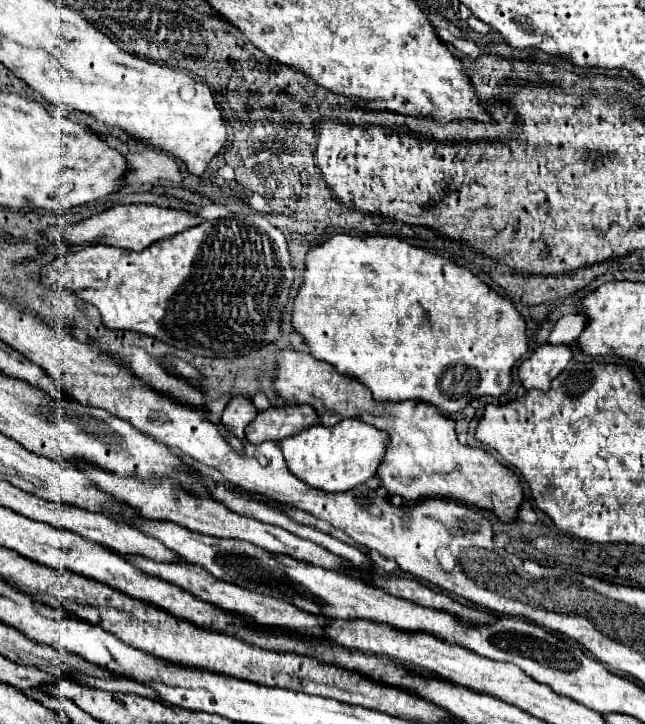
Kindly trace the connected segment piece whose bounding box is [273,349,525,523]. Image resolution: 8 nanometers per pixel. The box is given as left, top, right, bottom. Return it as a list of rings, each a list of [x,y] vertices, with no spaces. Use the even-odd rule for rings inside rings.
[[[297,349],[279,351],[273,387],[287,405],[307,403],[315,407],[319,423],[325,427],[331,427],[349,417],[357,417],[389,433],[385,457],[375,473],[387,497],[401,495],[405,503],[449,499],[467,507],[491,511],[501,523],[517,521],[517,513],[525,501],[525,491],[519,477],[501,465],[491,453],[461,445],[457,441],[455,421],[441,415],[431,403],[377,403],[365,385],[339,375],[333,365],[313,359],[309,353]]]

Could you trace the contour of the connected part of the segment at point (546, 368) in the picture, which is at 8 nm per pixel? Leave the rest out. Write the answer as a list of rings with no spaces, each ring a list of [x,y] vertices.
[[[541,345],[535,349],[535,353],[525,359],[521,365],[519,365],[519,379],[523,383],[523,387],[527,391],[531,389],[539,389],[539,391],[549,391],[549,385],[551,385],[551,379],[555,379],[563,369],[565,365],[571,361],[571,349],[565,347],[565,345]]]

